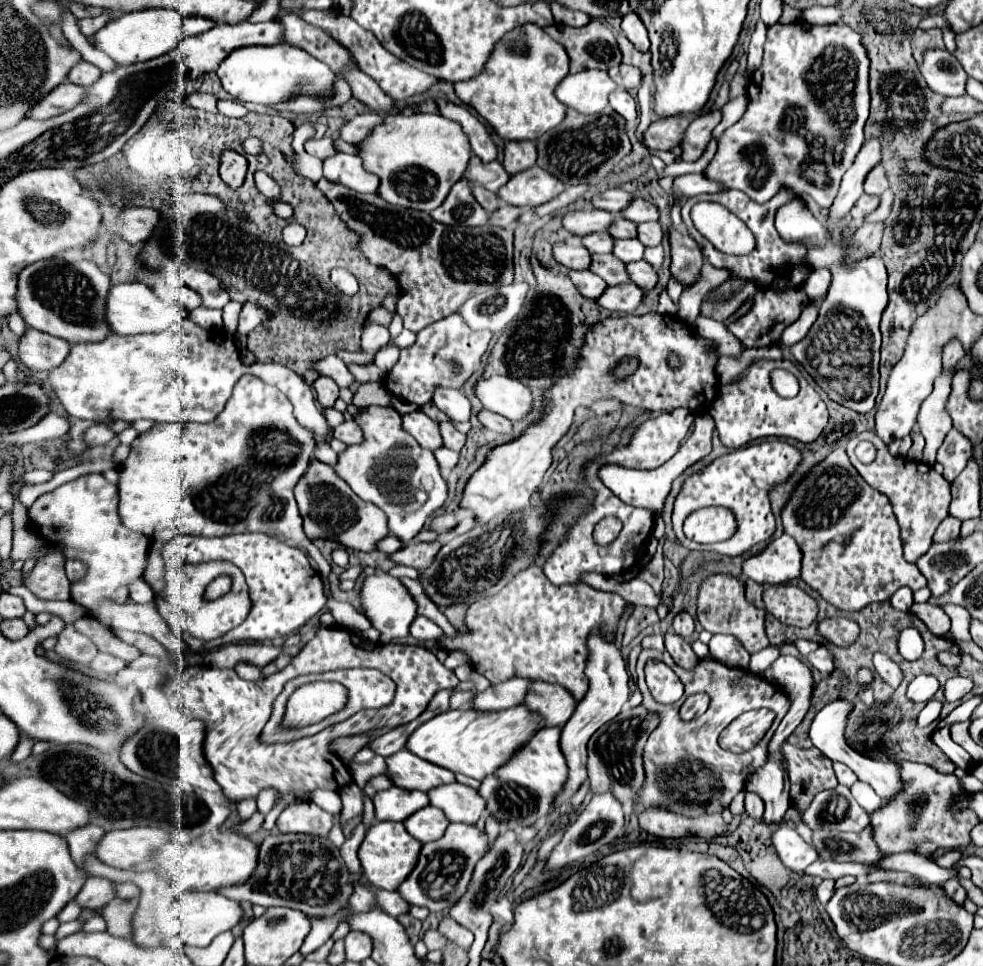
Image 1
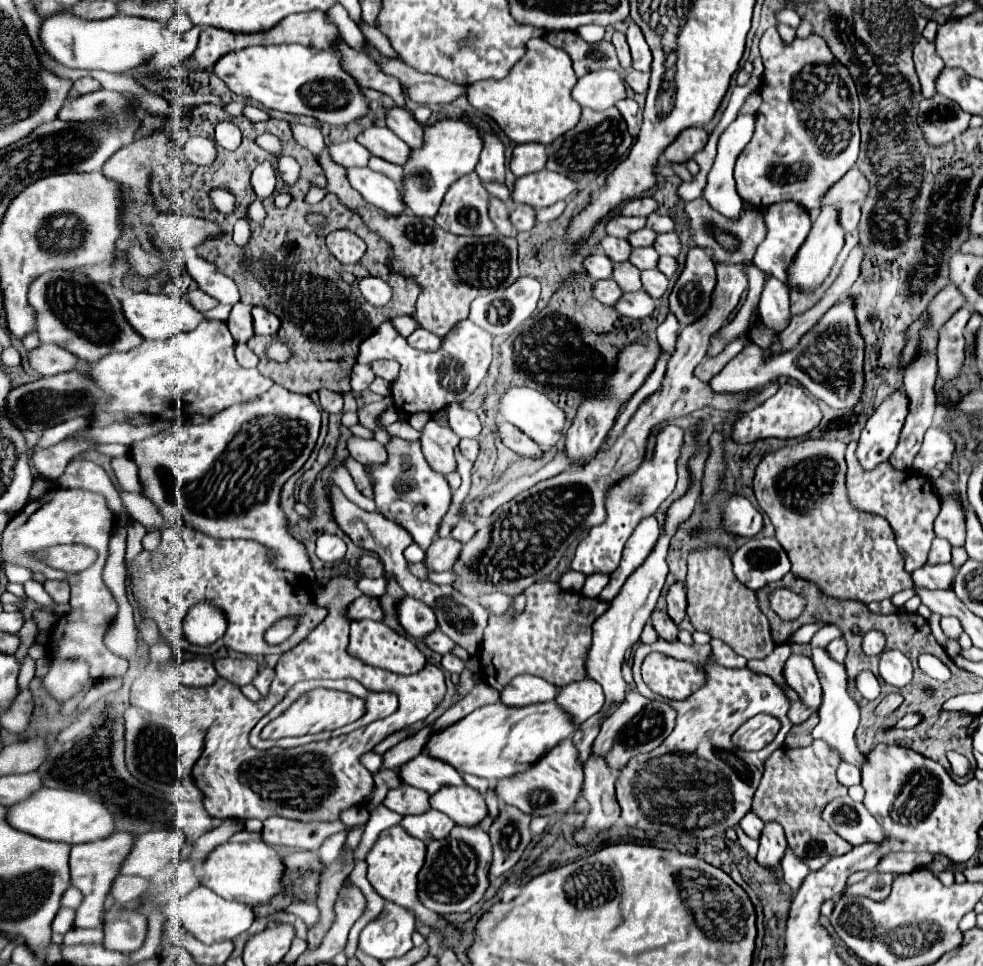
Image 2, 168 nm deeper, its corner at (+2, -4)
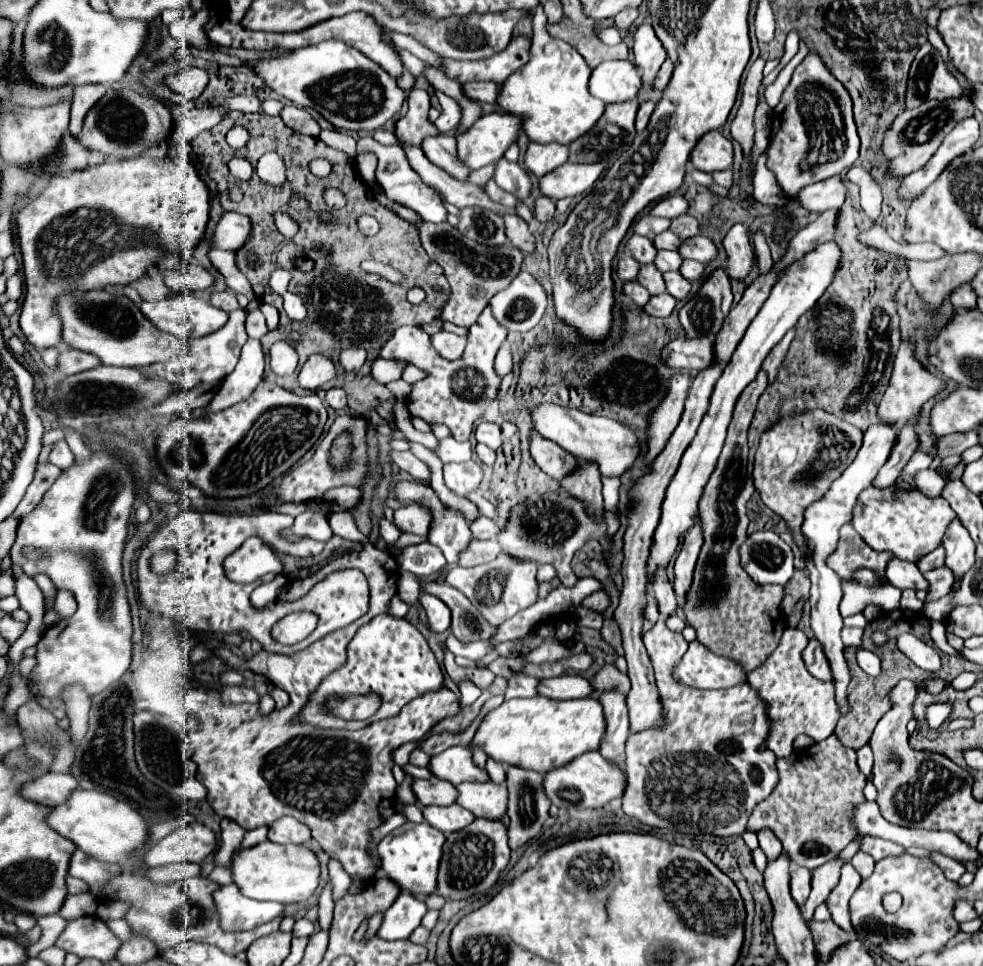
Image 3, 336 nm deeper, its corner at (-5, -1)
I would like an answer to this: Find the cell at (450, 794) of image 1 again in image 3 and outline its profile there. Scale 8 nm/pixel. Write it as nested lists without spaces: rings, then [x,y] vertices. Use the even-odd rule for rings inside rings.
[[[463,782],[457,786],[459,806],[473,812],[475,818],[499,820],[507,810],[507,788],[489,782]]]

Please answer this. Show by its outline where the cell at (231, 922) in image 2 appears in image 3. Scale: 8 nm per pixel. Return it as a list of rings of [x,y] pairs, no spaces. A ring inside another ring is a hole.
[[[227,884],[215,890],[213,902],[219,914],[219,924],[225,932],[253,930],[259,924],[265,924],[283,914],[283,904],[255,902],[251,898],[245,898],[239,888],[235,888],[235,884]]]

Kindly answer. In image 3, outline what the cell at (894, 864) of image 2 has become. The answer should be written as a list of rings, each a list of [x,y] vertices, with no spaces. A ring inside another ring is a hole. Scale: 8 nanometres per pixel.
[[[865,840],[861,844],[861,850],[871,854],[875,860],[883,860],[887,856],[901,856],[901,854],[905,854],[903,846],[897,846],[897,844],[885,842],[885,840]]]

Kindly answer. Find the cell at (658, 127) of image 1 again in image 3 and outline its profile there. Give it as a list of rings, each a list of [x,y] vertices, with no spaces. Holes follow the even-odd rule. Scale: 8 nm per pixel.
[[[717,130],[703,134],[695,148],[691,150],[689,162],[701,172],[715,172],[727,170],[733,162],[733,148],[727,138],[723,138]]]

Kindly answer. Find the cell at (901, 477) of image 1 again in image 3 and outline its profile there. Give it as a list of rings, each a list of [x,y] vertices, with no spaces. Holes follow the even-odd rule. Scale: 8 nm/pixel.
[[[869,486],[859,494],[851,522],[871,548],[879,548],[879,552],[893,552],[897,558],[907,562],[917,562],[941,544],[945,528],[953,518],[955,512],[941,496],[929,498],[919,490]]]

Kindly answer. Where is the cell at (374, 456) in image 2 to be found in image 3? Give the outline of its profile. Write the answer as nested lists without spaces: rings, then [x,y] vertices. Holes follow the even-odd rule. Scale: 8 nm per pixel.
[[[391,450],[391,460],[399,466],[399,470],[409,472],[413,478],[417,478],[421,482],[429,482],[429,478],[431,478],[429,468],[419,458],[415,458],[411,452],[395,452],[395,450]]]

